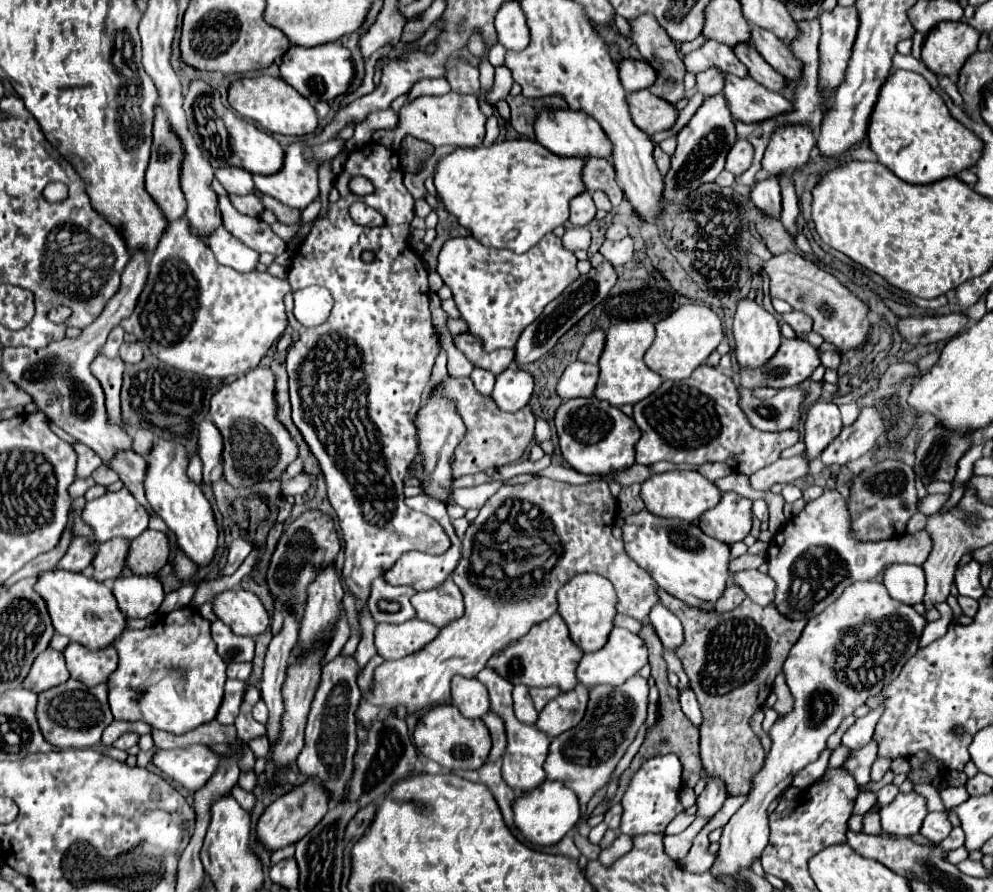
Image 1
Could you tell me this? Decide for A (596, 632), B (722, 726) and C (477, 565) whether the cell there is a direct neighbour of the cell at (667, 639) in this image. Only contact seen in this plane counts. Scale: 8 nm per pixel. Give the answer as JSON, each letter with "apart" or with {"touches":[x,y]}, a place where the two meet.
{"A":"apart","B":{"touches":[678,619]},"C":{"touches":[652,608]}}

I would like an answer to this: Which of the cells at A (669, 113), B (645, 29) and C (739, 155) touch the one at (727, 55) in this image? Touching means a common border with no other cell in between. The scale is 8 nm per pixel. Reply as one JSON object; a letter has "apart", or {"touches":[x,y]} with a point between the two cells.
{"A":"apart","B":{"touches":[684,63]},"C":"apart"}

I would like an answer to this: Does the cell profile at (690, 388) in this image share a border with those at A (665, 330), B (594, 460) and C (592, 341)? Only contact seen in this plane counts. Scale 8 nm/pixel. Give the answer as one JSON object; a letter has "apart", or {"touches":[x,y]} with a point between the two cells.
{"A":{"touches":[684,378]},"B":{"touches":[637,439]},"C":"apart"}

